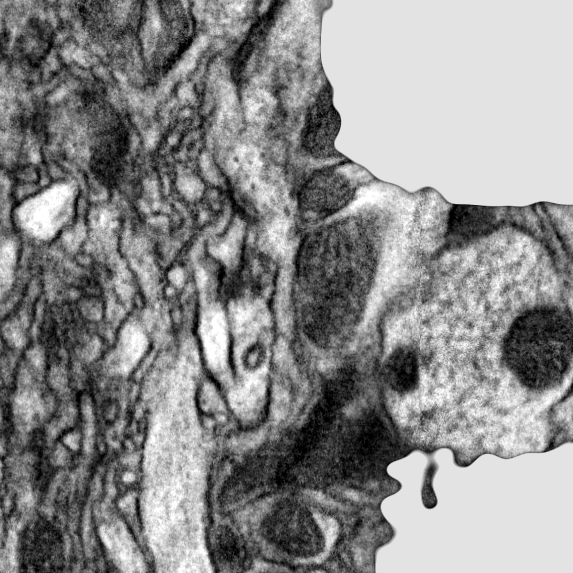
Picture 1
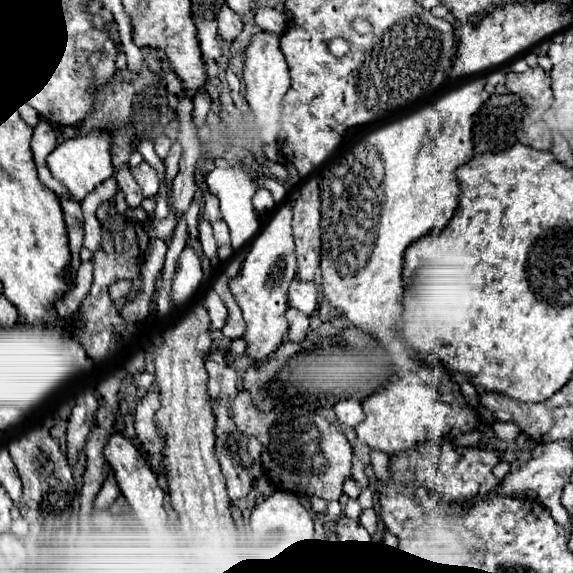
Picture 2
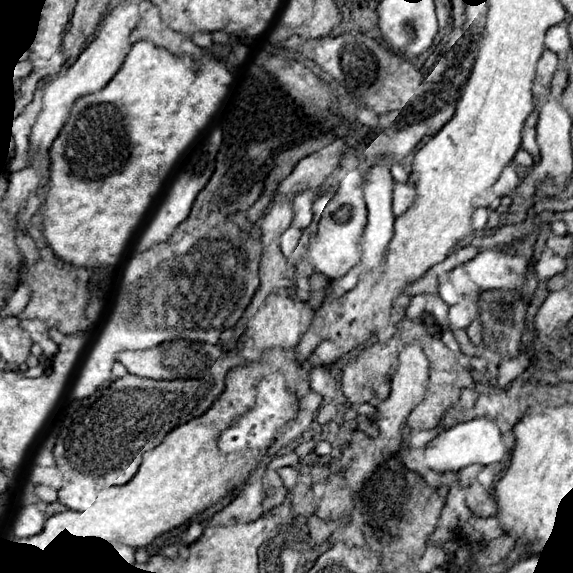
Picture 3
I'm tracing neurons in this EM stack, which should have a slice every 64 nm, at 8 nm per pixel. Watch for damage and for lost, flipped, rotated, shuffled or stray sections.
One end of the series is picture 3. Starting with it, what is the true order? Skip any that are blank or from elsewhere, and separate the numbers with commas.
3, 1, 2

